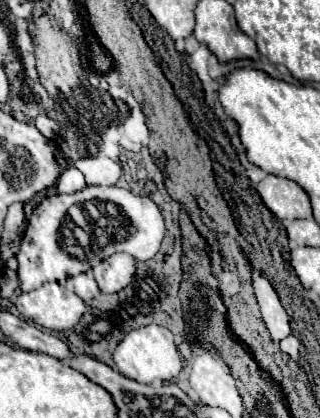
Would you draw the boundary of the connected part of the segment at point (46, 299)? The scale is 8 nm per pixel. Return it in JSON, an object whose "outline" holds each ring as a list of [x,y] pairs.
{"outline":[[[45,283],[35,291],[21,293],[17,305],[21,315],[53,331],[73,329],[85,313],[83,299],[57,283]]]}

